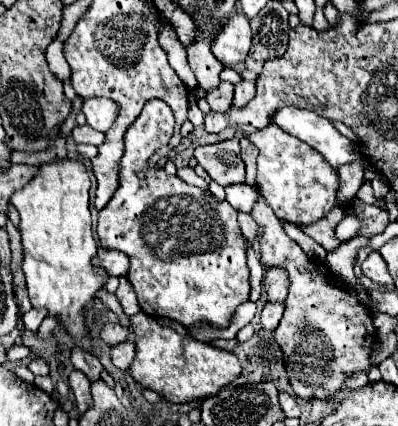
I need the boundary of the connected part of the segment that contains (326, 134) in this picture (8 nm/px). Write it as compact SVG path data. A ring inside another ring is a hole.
M281 108L273 122L321 152L333 168L341 168L343 164L351 164L361 158L355 142L345 138L327 118L317 116L311 110Z

